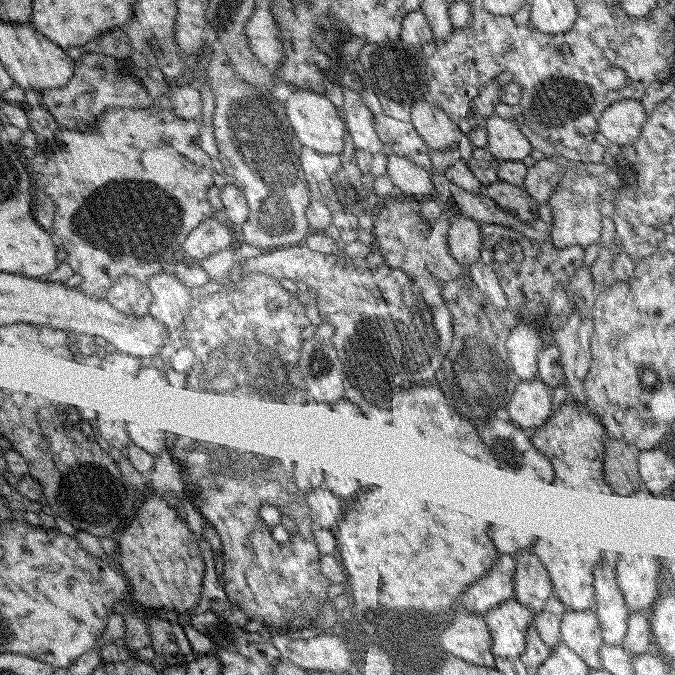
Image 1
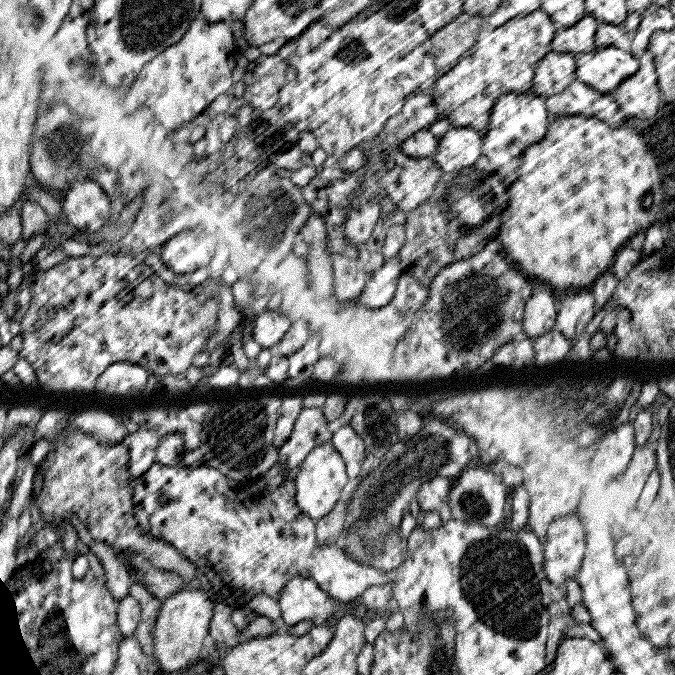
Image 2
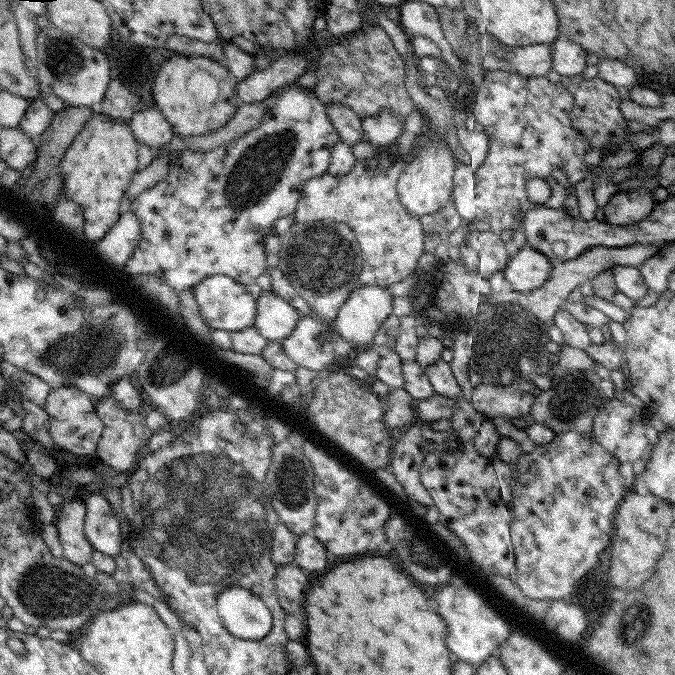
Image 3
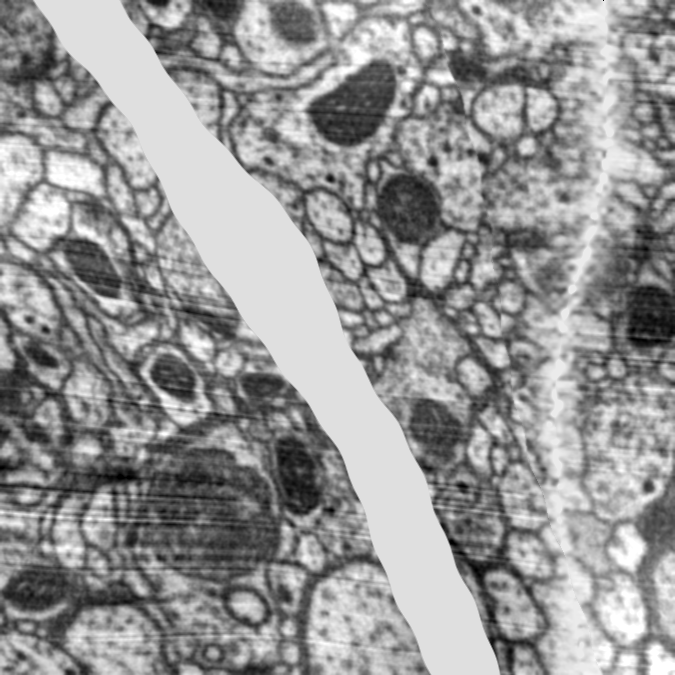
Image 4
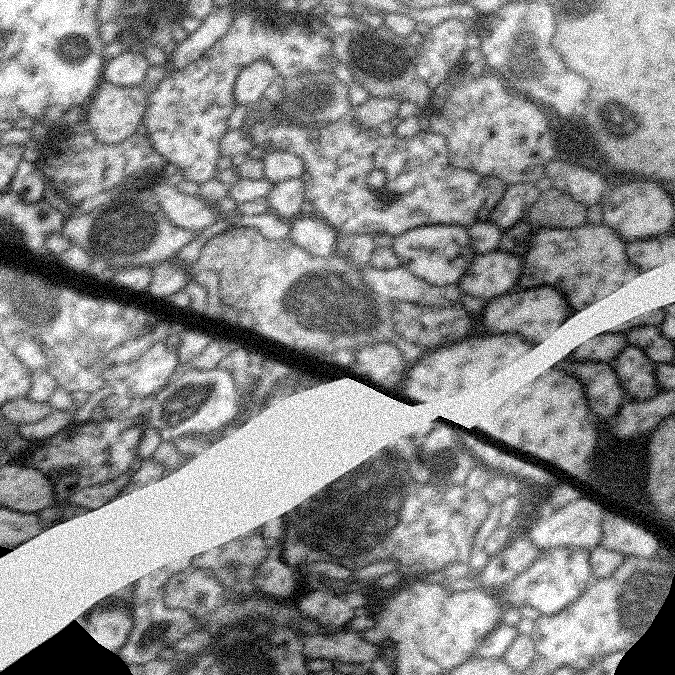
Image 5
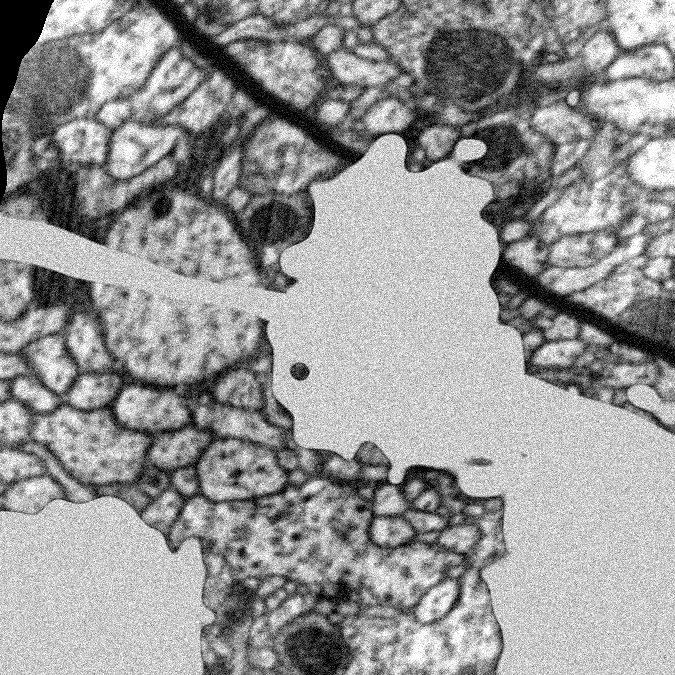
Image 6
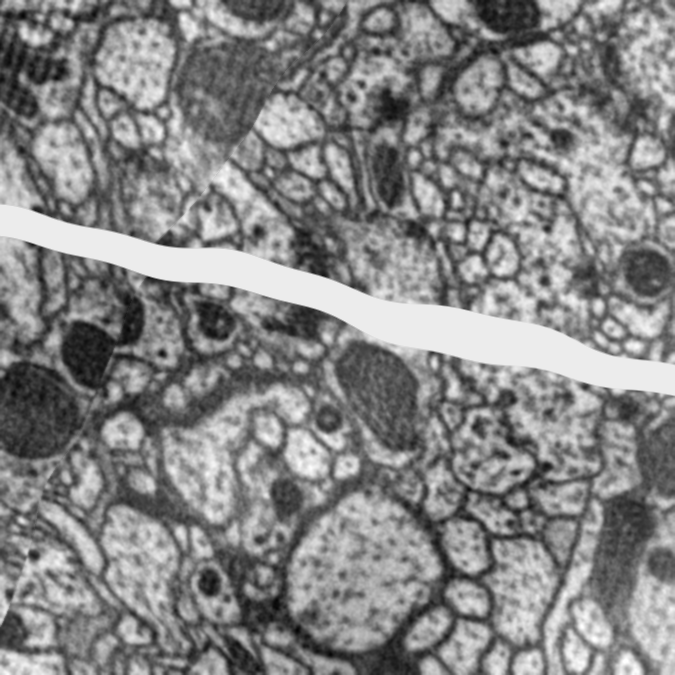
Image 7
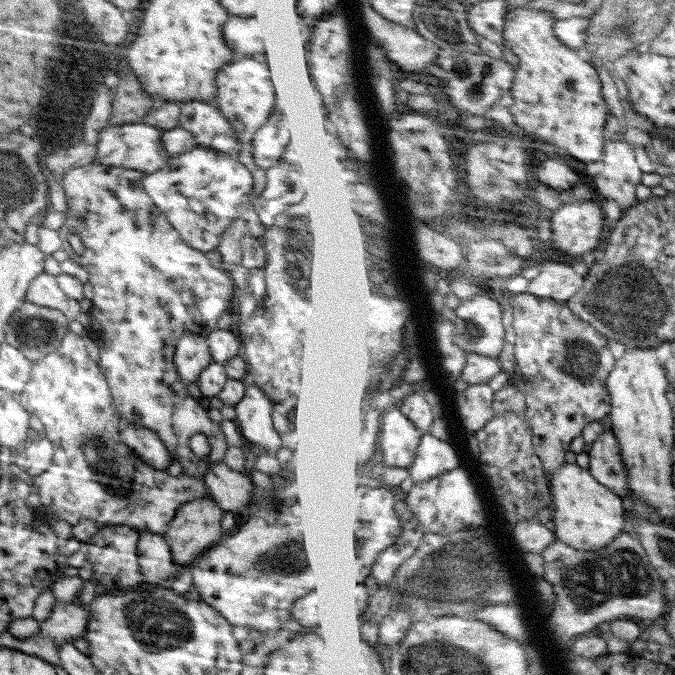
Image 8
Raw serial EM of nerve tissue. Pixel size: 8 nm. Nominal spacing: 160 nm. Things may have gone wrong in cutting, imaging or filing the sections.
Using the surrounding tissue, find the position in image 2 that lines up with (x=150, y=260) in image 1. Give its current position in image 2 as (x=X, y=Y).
(x=522, y=539)

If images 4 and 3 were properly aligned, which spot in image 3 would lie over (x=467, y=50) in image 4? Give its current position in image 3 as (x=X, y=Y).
(x=387, y=138)

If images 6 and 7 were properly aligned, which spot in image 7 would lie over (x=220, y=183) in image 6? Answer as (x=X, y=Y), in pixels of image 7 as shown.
(x=276, y=581)

